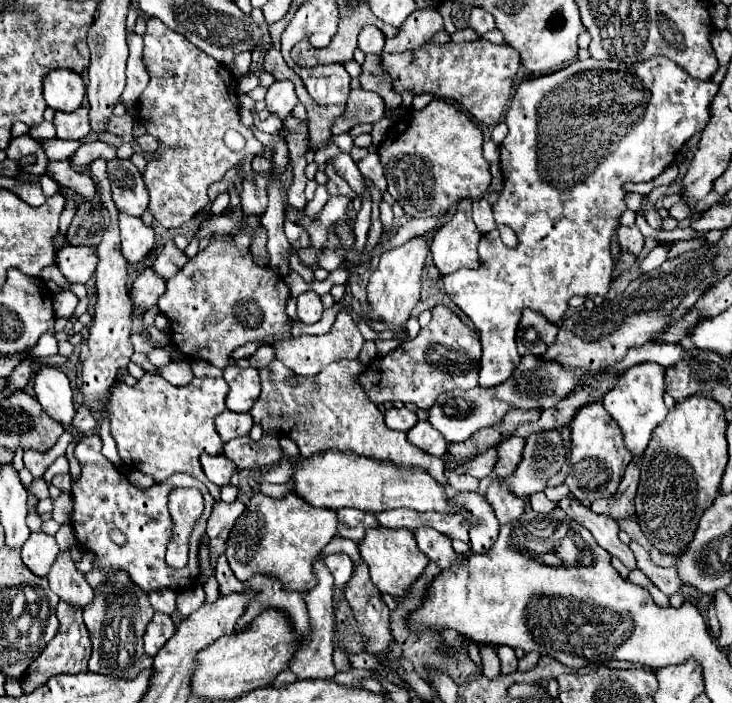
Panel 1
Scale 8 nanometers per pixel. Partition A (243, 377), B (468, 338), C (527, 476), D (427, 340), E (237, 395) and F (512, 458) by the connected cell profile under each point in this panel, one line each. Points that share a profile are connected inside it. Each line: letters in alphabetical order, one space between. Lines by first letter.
A E
B D
C
F

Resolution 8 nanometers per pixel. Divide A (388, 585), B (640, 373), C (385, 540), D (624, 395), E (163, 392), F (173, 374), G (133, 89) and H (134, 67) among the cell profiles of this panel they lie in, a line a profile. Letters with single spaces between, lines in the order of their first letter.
A C
B D
E
F
G H

